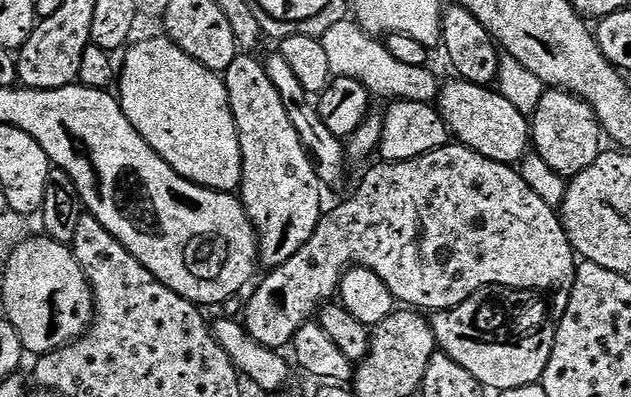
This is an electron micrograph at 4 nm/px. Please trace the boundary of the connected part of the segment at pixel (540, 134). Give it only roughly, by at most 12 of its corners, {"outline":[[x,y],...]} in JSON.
{"outline":[[550,88],[531,113],[531,145],[572,179],[603,151],[581,97]]}

